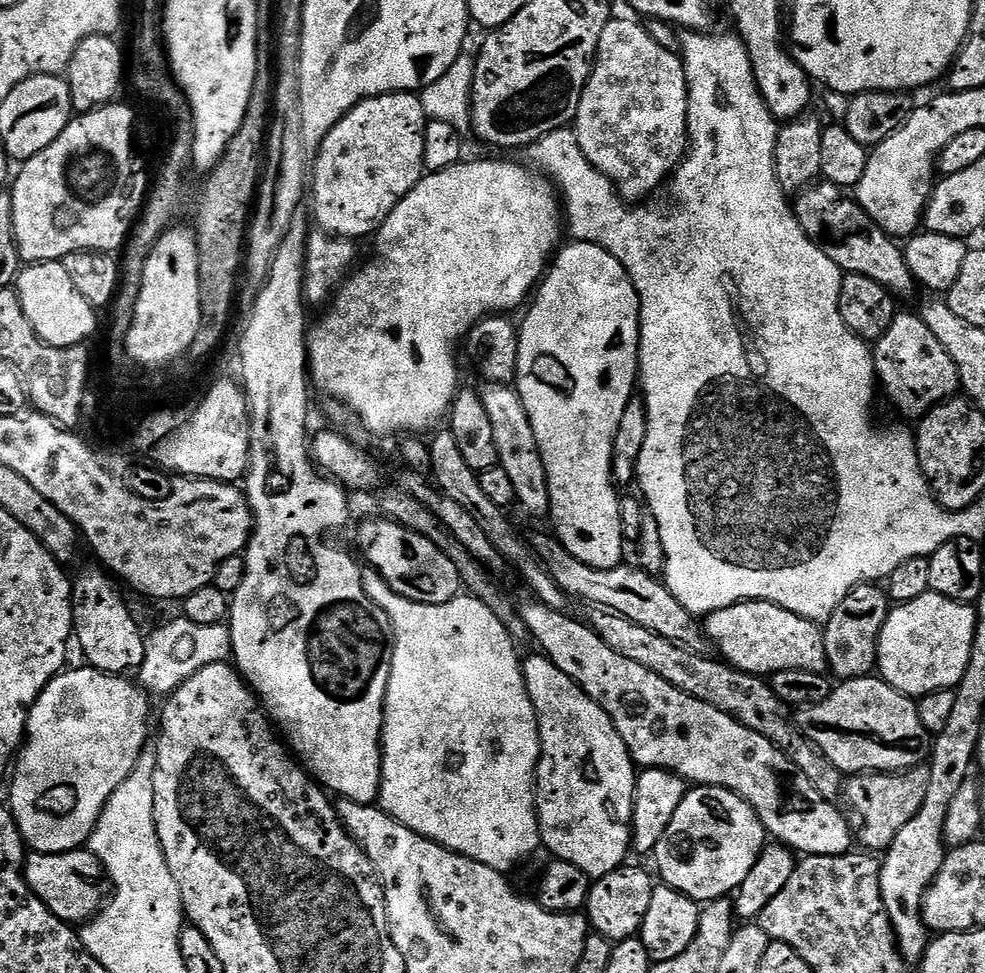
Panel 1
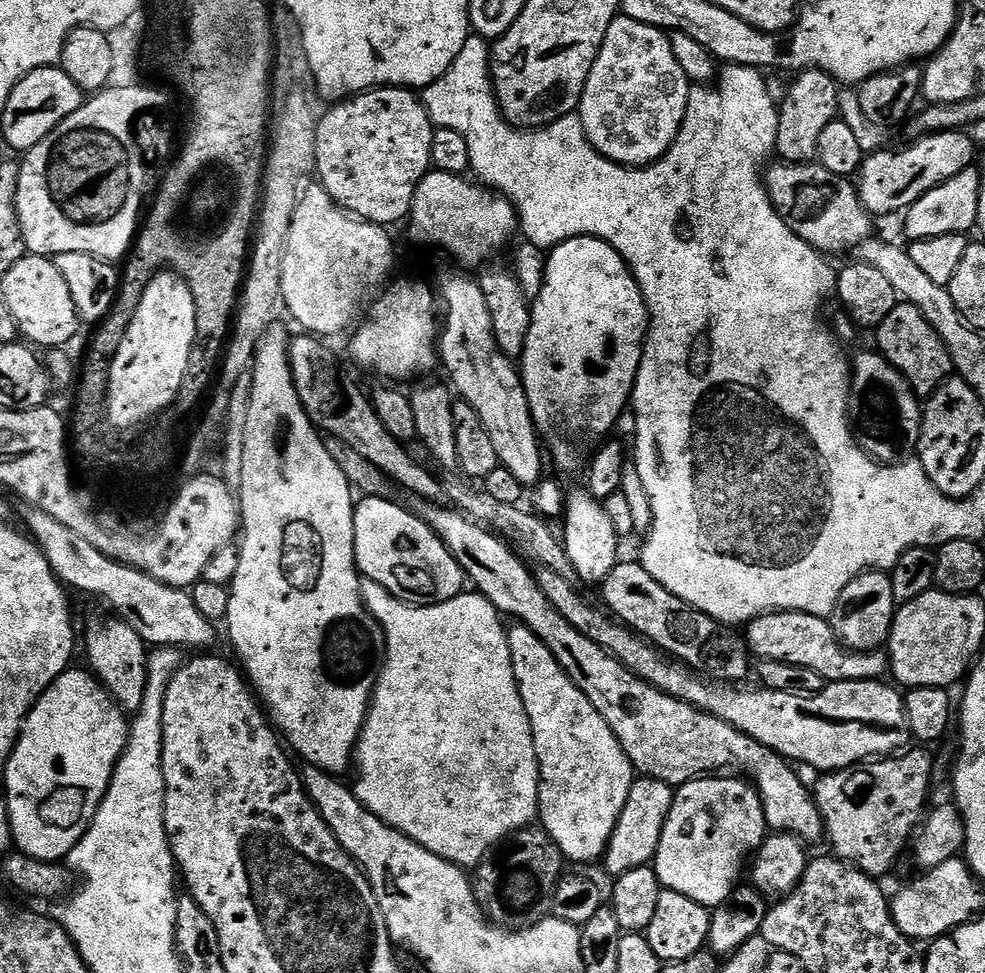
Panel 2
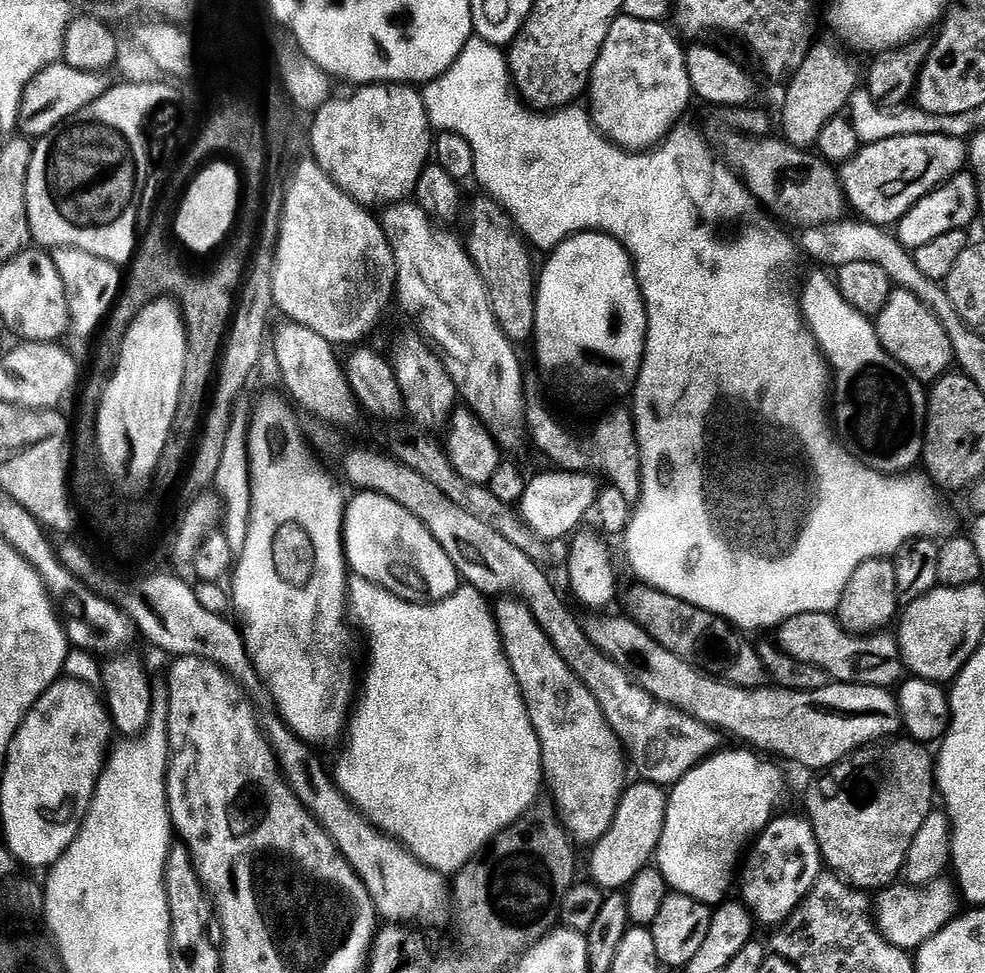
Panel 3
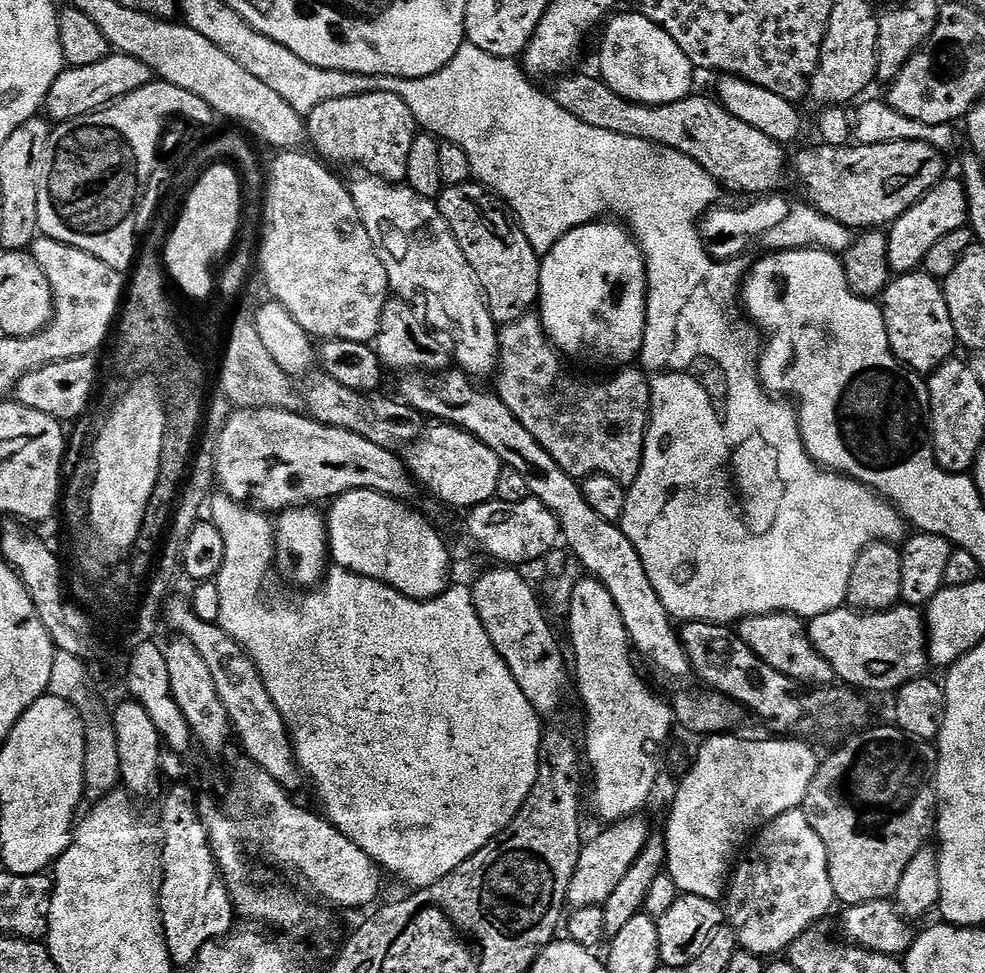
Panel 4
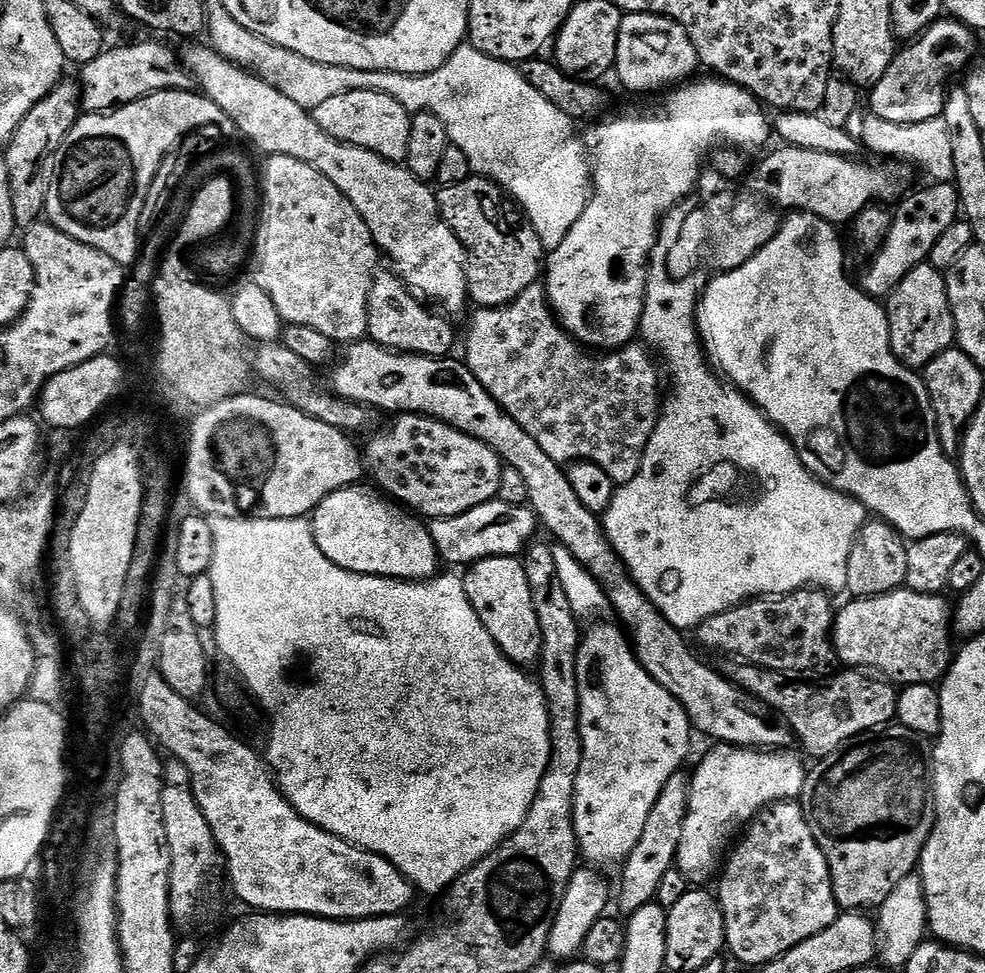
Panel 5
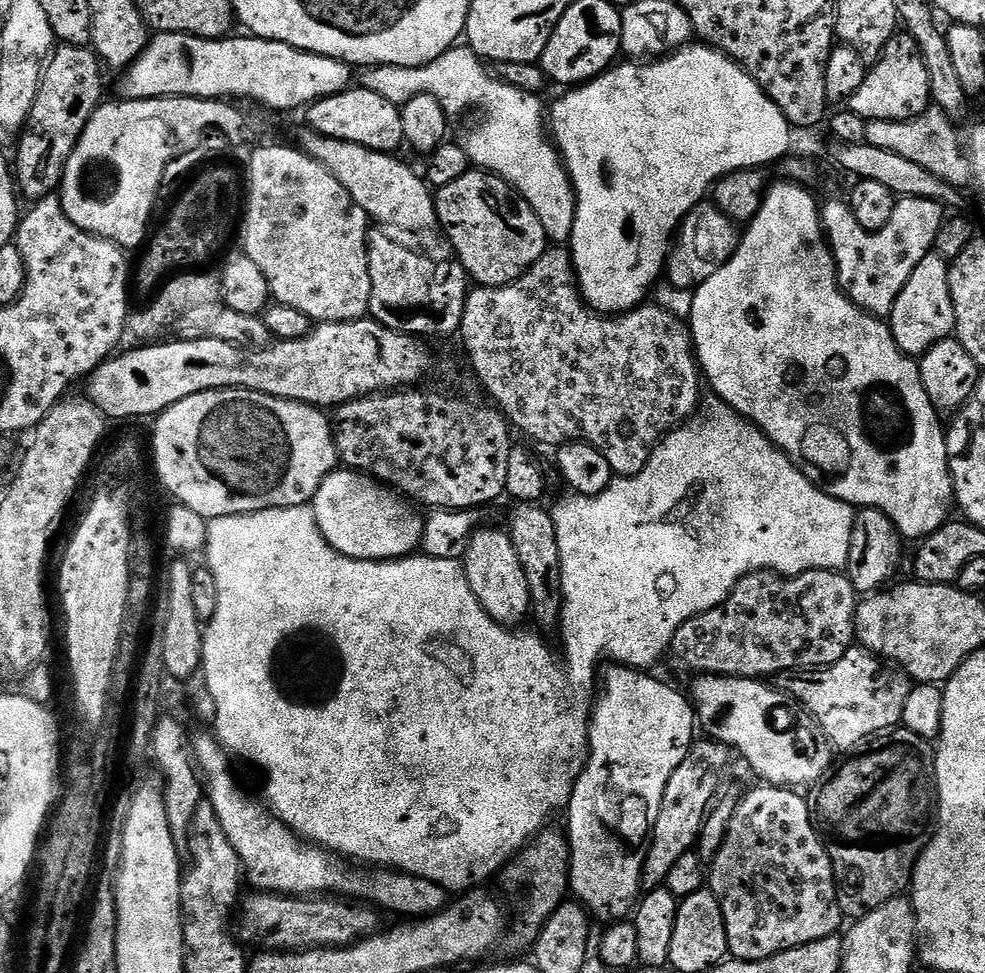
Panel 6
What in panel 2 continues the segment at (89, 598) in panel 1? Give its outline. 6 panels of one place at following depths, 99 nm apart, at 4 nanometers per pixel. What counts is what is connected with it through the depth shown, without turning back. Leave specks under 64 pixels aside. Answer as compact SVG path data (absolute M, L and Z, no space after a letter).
M111 618L89 626L88 633L83 633L82 648L88 651L87 667L100 681L105 692L124 709L125 713L135 714L140 711L142 698L146 698L146 678L148 677L149 645L130 626L127 620Z

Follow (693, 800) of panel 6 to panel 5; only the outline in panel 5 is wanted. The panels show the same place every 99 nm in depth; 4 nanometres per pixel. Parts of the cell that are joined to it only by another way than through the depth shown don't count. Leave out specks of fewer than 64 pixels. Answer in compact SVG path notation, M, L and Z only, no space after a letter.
M681 770L672 775L666 786L662 786L662 794L658 794L658 802L654 802L650 818L646 818L646 827L642 830L642 838L638 838L638 846L630 850L623 862L620 870L620 908L625 917L632 916L634 910L642 910L642 906L655 901L662 877L666 875L666 870L676 864L683 822L688 814L689 781L689 773Z

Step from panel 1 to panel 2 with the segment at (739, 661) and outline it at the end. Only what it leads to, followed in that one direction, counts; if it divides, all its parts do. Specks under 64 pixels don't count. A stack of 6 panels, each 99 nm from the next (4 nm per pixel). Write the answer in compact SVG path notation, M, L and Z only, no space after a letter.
M765 612L746 625L749 653L760 660L777 660L802 666L822 674L825 682L838 680L880 680L890 672L887 651L850 652L834 634L831 623L823 616L805 612Z

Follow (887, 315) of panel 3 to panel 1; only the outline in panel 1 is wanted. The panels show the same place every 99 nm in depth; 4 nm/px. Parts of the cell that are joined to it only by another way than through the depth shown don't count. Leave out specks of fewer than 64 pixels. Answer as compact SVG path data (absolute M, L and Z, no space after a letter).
M897 311L892 320L890 330L882 334L882 338L875 341L874 359L876 361L876 379L879 387L884 388L888 400L913 422L919 421L946 400L951 400L961 391L958 366L954 366L954 358L934 338L934 330L922 322L922 318L915 311Z

